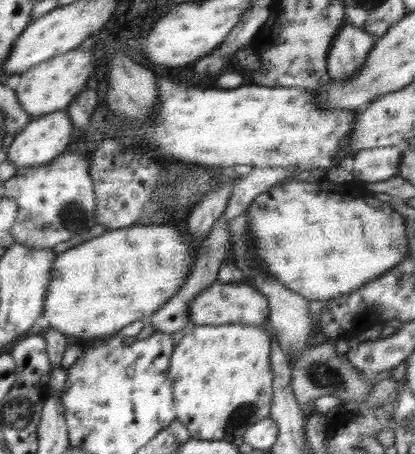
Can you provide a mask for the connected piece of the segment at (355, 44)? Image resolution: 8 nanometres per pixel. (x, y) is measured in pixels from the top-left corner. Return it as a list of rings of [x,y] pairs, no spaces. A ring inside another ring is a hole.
[[[343,25],[327,57],[327,74],[338,83],[346,82],[364,67],[377,38],[360,28]]]

